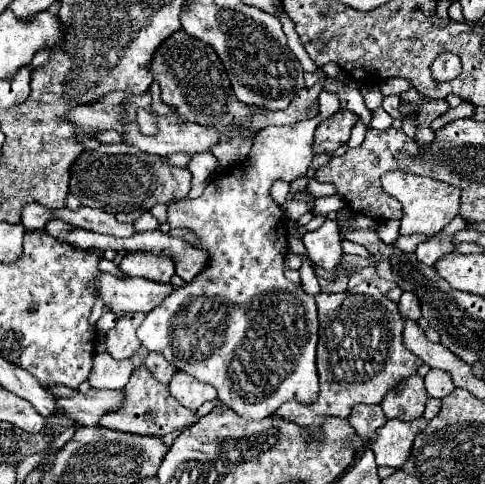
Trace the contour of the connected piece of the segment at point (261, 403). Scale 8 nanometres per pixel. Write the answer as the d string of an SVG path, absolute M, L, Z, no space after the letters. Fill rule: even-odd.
M322 91L318 97L318 106L319 113L317 117L313 117L313 119L305 119L305 121L293 123L293 125L289 125L289 127L265 127L265 129L261 129L261 131L255 135L255 143L253 143L251 153L249 153L249 155L251 155L251 167L245 167L245 169L243 169L243 167L233 167L229 173L221 175L215 183L209 183L207 189L205 189L205 193L203 193L199 199L193 199L193 201L191 201L191 199L181 199L181 201L175 201L175 203L169 205L169 225L171 225L171 227L187 227L187 229L191 229L197 237L201 237L199 243L197 243L197 247L205 249L211 259L209 259L207 269L205 269L199 277L195 277L191 283L185 283L183 287L175 289L157 309L153 309L153 311L145 317L143 325L137 329L139 341L141 341L149 351L161 353L161 355L163 355L167 361L171 361L179 371L189 373L189 375L193 375L195 379L213 385L213 387L217 389L219 399L221 399L229 409L233 409L237 415L241 415L241 417L245 417L245 419L265 419L265 417L269 417L271 413L275 413L285 401L299 401L299 403L303 403L303 405L311 405L311 403L315 403L317 393L319 393L319 379L317 379L317 365L315 365L315 347L317 347L317 339L319 339L317 305L315 305L315 297L313 297L313 295L307 295L307 293L301 289L301 285L291 283L291 281L283 275L283 267L285 267L285 265L283 265L283 259L285 259L285 255L287 255L287 251L289 251L289 249L287 249L287 217L283 215L281 207L271 199L271 193L269 193L273 181L281 179L281 181L291 183L291 181L295 181L297 177L303 177L303 175L307 173L307 169L309 169L309 165L311 165L311 159L313 159L313 149L311 149L311 145L313 145L315 129L321 121L339 111L340 101L335 94Z

